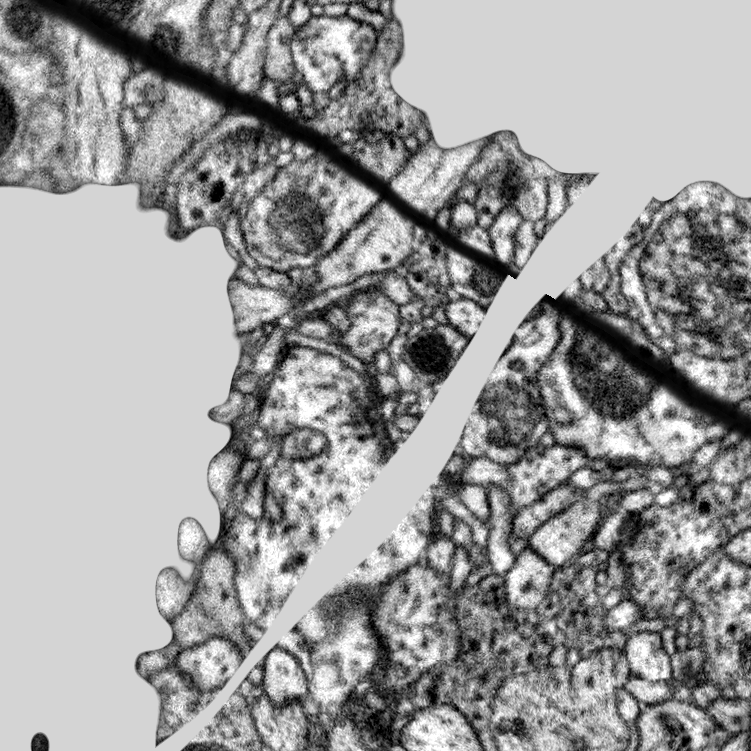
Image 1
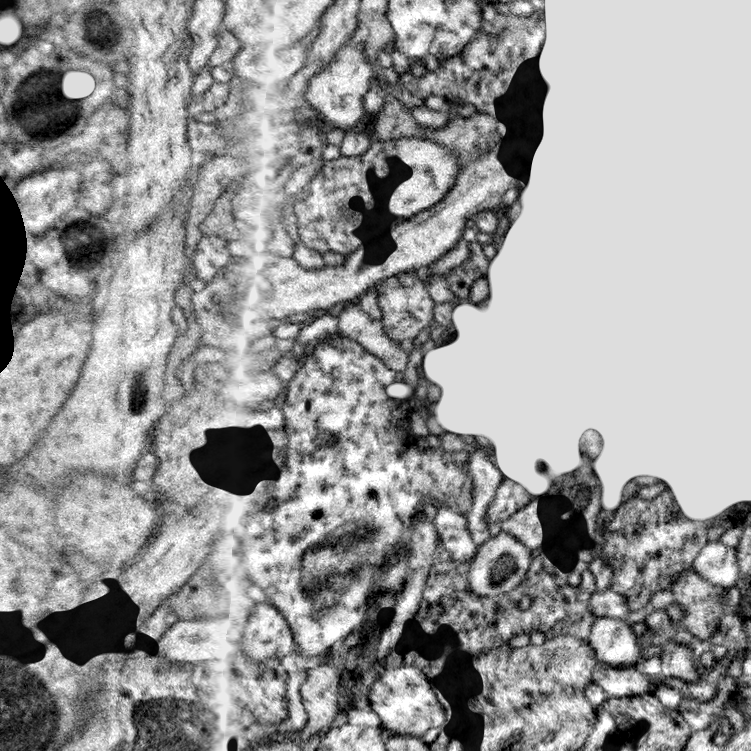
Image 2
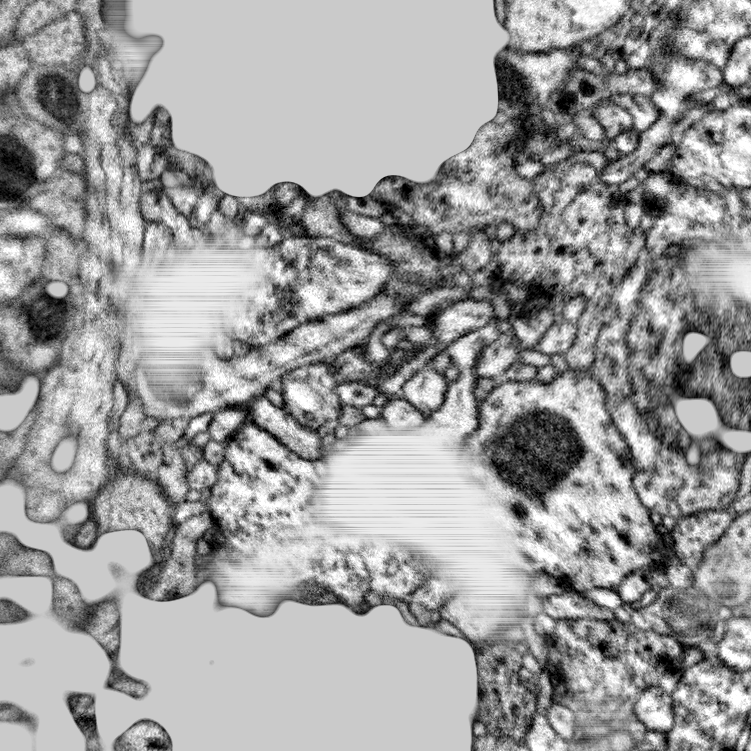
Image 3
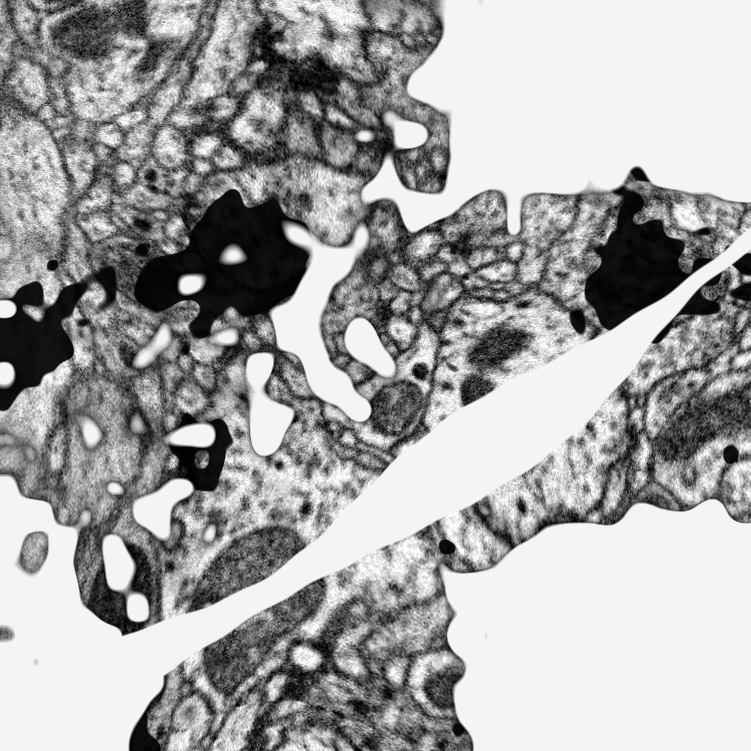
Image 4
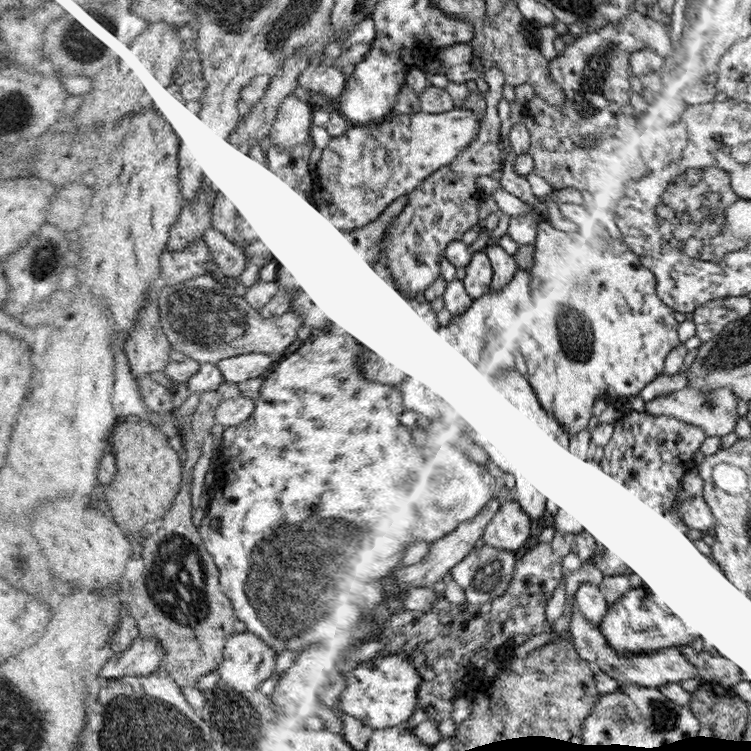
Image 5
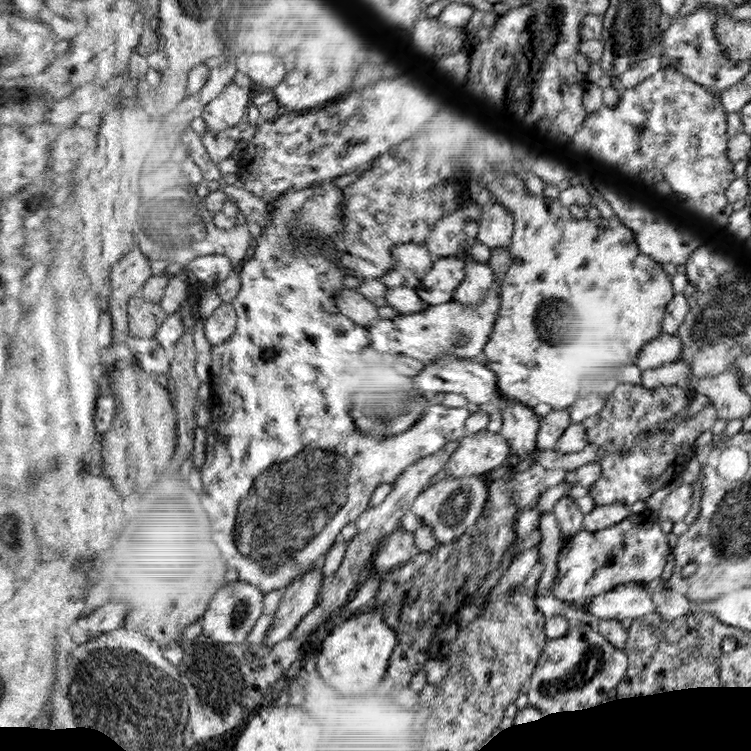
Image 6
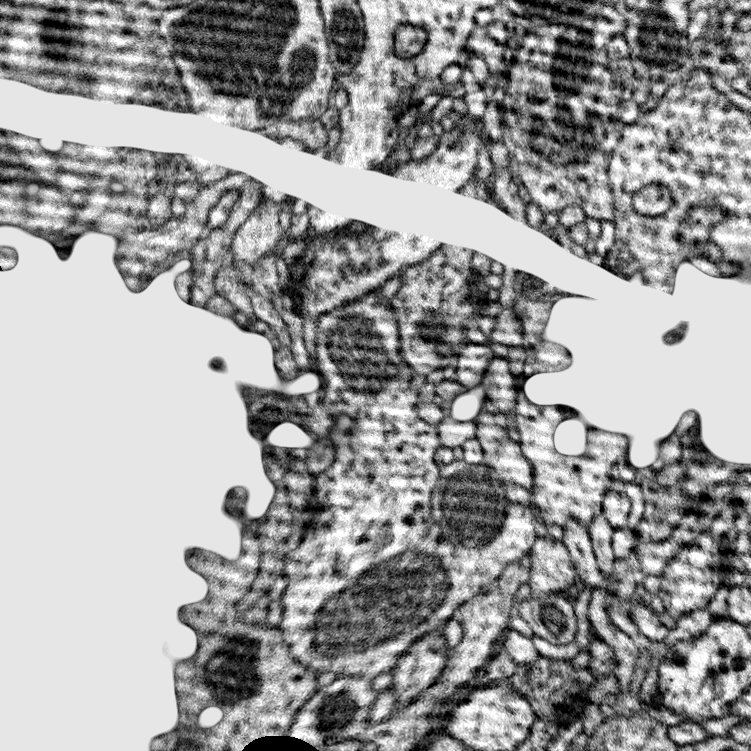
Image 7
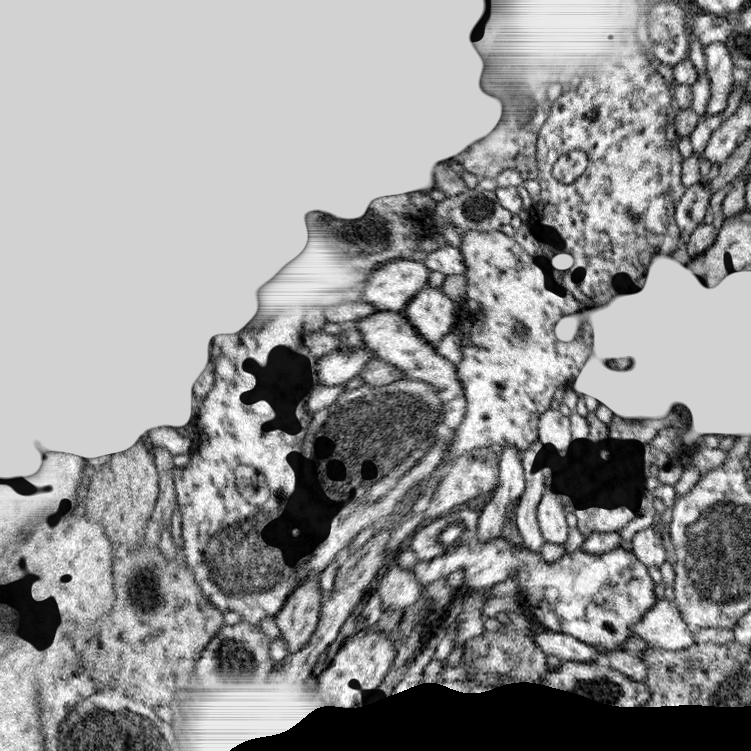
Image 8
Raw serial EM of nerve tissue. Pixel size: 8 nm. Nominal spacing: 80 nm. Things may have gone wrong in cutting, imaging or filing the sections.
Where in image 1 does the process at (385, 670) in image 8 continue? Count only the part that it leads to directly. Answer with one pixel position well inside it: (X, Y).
(442, 740)

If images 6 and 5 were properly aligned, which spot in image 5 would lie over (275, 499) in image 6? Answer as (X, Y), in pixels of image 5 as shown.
(282, 558)

